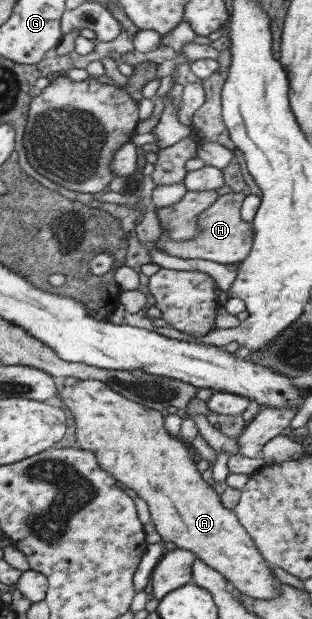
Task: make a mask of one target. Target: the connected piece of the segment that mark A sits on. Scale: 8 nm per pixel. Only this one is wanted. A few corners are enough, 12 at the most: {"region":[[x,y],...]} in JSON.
{"region":[[96,379],[56,389],[77,447],[161,541],[253,599],[277,580],[159,411]]}

